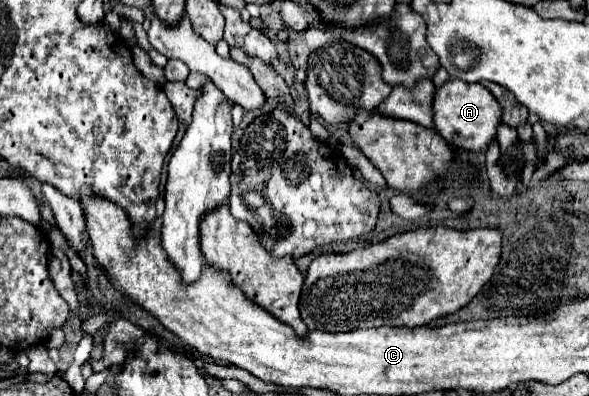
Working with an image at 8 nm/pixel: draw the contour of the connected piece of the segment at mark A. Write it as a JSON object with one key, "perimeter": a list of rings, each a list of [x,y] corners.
{"perimeter":[[[448,79],[442,87],[436,87],[432,99],[434,129],[452,145],[472,153],[486,153],[488,143],[496,139],[496,127],[500,123],[500,105],[494,95],[480,83],[466,83],[460,79]]]}

